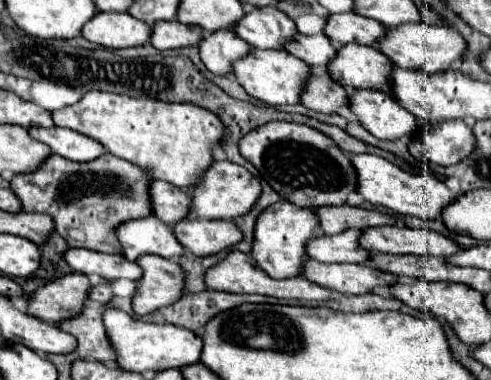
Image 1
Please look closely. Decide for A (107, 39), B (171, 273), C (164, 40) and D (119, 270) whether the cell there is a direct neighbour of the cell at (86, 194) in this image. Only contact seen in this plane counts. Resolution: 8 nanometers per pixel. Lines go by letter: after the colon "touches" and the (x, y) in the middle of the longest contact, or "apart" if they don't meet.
A: apart
B: apart
C: apart
D: touches (94, 250)

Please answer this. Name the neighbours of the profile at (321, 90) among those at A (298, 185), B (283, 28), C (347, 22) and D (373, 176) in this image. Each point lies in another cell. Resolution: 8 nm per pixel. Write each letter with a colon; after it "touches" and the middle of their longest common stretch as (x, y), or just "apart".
A: apart
B: apart
C: apart
D: apart

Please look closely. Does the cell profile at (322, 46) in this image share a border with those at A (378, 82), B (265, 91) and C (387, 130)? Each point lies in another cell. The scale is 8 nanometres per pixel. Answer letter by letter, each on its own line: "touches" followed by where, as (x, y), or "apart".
A: touches (334, 57)
B: touches (297, 57)
C: apart

